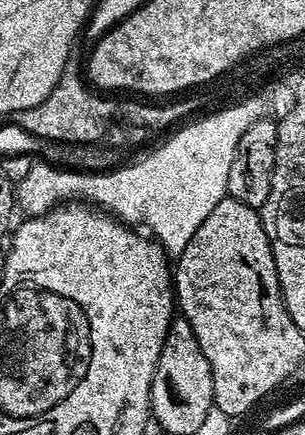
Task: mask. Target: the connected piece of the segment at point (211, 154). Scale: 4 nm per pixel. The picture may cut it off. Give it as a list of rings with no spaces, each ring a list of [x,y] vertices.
[[[260,98],[240,100],[229,106],[222,106],[219,112],[206,116],[203,120],[191,119],[183,123],[179,132],[174,132],[155,152],[147,154],[143,160],[135,164],[127,163],[106,172],[82,172],[75,170],[59,170],[55,165],[35,162],[32,170],[24,174],[24,178],[16,184],[16,204],[26,211],[27,217],[43,216],[52,208],[59,207],[60,202],[89,202],[109,215],[119,219],[127,226],[141,226],[153,239],[161,244],[167,257],[177,258],[192,242],[192,234],[200,230],[200,222],[212,214],[216,202],[227,196],[228,170],[232,170],[232,158],[236,154],[236,146],[240,138],[244,138],[244,130],[252,126],[252,122],[263,119],[267,115],[267,101]]]

